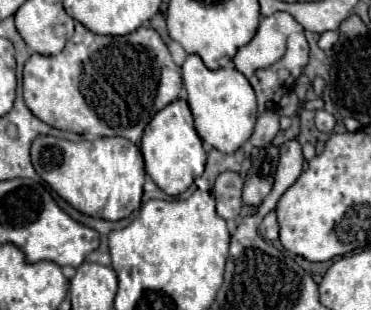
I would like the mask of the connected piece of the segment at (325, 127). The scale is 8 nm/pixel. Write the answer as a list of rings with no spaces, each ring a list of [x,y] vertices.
[[[319,109],[319,111],[315,113],[315,125],[317,125],[319,131],[331,133],[333,127],[335,127],[335,117],[333,117],[331,113],[327,113],[325,109]]]

